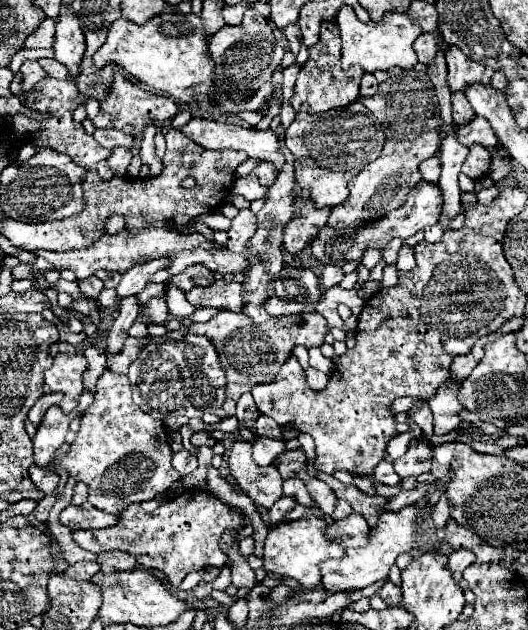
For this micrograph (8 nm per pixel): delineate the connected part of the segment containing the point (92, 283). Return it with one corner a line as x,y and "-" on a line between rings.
91,275
89,279
79,281
79,289
83,291
83,295
87,295
87,297
91,297
91,299
97,299
99,293
103,291
103,283
101,283
101,279
97,279
95,275

